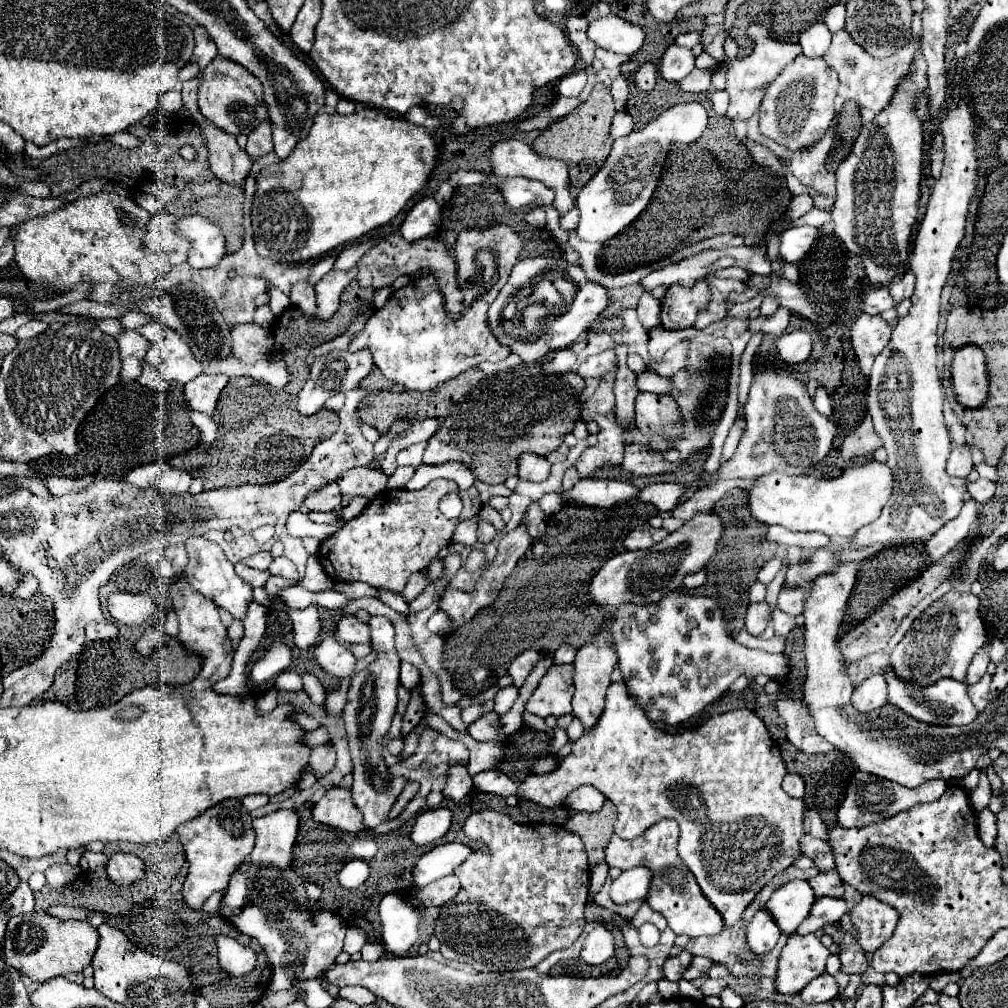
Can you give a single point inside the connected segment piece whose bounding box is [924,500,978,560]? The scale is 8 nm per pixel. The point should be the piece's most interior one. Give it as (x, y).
(950, 535)

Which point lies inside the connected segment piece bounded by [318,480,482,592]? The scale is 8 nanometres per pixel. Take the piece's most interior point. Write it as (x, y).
(397, 534)

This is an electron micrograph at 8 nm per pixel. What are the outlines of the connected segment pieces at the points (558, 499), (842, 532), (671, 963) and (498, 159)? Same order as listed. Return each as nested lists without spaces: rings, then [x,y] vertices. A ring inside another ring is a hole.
[[[552,493],[544,495],[540,500],[539,504],[546,516],[552,516],[551,514],[558,514],[564,505],[564,500],[560,494]]]
[[[870,460],[864,466],[854,466],[842,472],[836,478],[822,478],[822,476],[788,476],[786,472],[770,472],[764,476],[758,476],[752,488],[746,490],[748,510],[750,516],[762,524],[780,524],[792,532],[822,532],[830,538],[850,538],[854,536],[862,526],[874,522],[882,508],[886,506],[890,494],[896,490],[896,476],[892,468],[886,462]]]
[[[684,950],[680,956],[676,956],[676,958],[672,958],[672,960],[666,960],[666,962],[664,962],[664,976],[666,976],[668,980],[672,980],[672,982],[682,980],[682,974],[684,974],[684,970],[690,966],[692,958],[694,958],[694,954],[690,954],[688,950]]]
[[[502,140],[502,142],[494,144],[494,148],[490,148],[490,156],[492,156],[494,174],[498,174],[500,178],[524,176],[524,178],[540,180],[540,182],[544,182],[546,186],[550,186],[550,188],[556,192],[556,202],[554,202],[554,206],[556,206],[556,210],[560,212],[560,216],[564,216],[564,214],[574,206],[574,200],[572,200],[572,196],[570,196],[570,186],[568,186],[568,166],[566,166],[562,160],[536,154],[530,144],[520,142],[520,140]]]

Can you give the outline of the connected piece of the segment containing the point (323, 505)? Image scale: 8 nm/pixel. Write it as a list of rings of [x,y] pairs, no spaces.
[[[326,484],[322,490],[308,496],[306,506],[314,512],[332,512],[332,510],[338,510],[340,500],[342,500],[342,494],[338,484]]]

